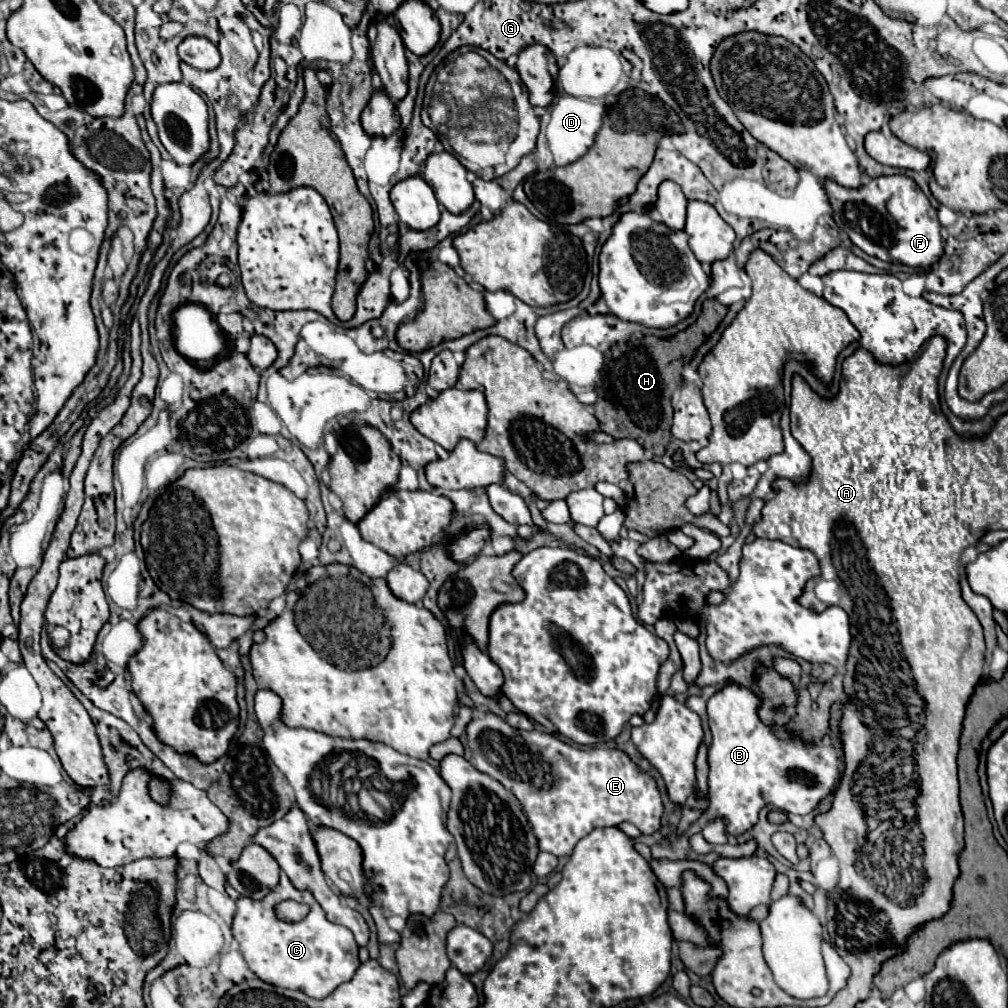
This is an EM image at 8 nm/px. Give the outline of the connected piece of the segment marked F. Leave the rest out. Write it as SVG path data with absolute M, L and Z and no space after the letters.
M879 176L861 188L845 188L835 182L825 182L827 196L833 206L837 226L859 246L865 254L893 264L907 264L915 268L933 268L943 256L941 222L929 198L919 190L915 180L907 176Z

